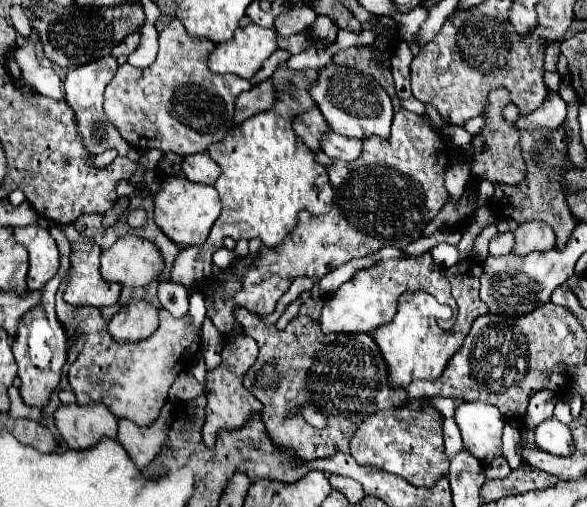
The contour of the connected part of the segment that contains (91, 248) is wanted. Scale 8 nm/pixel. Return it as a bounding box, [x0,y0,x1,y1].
[53,223,121,309]

